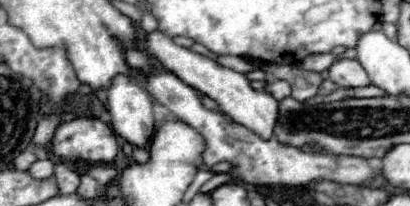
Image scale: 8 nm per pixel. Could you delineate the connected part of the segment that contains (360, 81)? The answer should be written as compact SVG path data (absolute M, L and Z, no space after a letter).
M339 59L329 67L329 79L339 87L365 87L369 85L369 77L359 61Z

